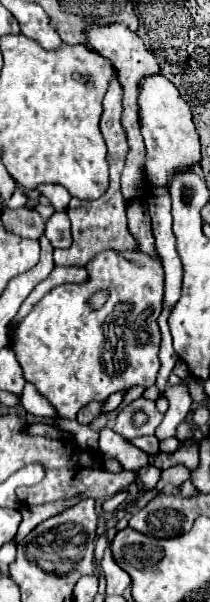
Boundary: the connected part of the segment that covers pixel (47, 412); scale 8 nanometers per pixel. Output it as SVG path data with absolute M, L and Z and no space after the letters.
M26 382L24 386L20 403L28 414L32 414L32 416L46 418L46 420L50 420L50 422L56 422L56 418L58 418L58 414L54 412L54 408L52 408L48 400L40 396L40 394L36 392L34 385L29 382Z

